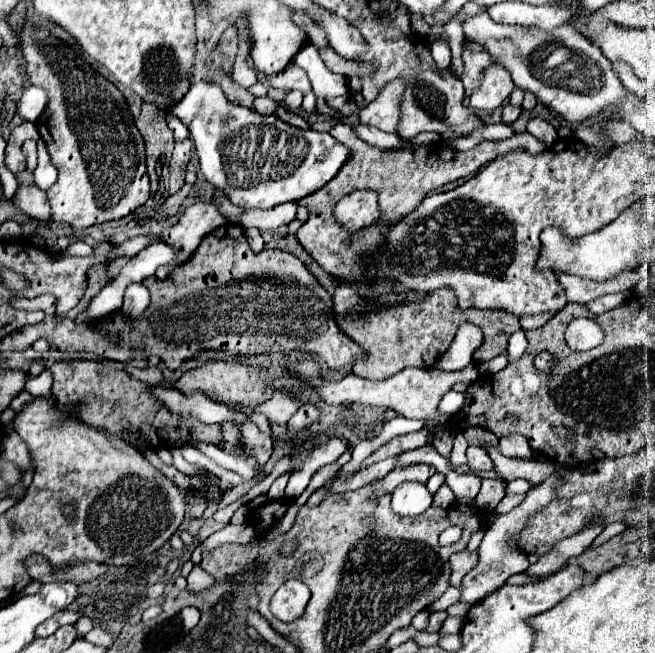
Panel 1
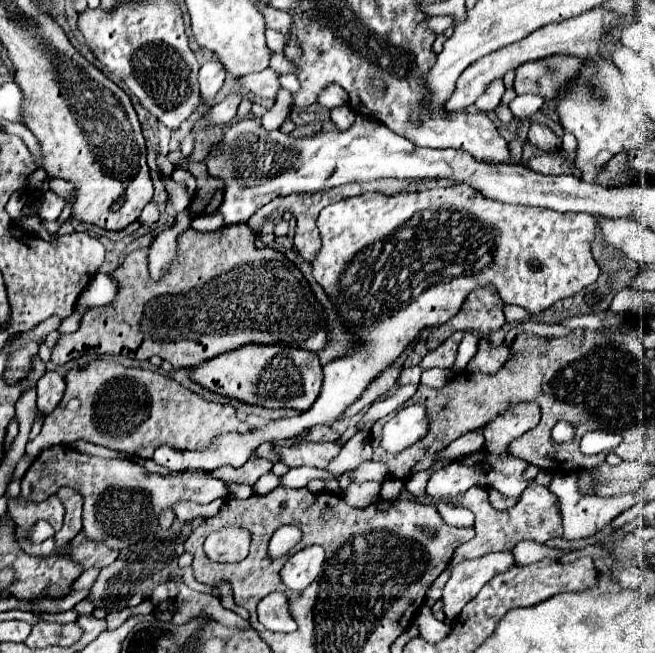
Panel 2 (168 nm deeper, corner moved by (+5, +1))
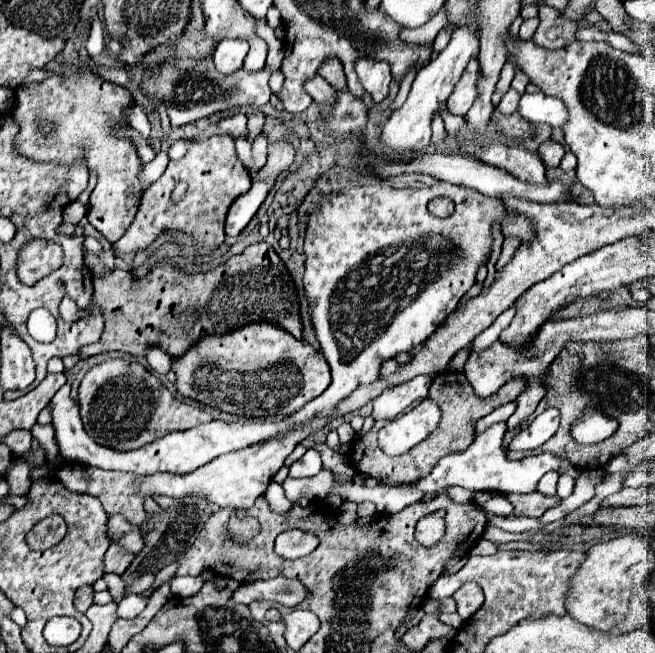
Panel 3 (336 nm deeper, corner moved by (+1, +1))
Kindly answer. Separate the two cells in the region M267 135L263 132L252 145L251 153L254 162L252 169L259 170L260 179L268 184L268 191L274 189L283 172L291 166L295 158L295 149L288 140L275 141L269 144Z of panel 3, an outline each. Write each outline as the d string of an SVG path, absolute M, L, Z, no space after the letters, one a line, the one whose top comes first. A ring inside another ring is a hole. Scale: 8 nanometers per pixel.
M263 132L261 133L261 136L258 136L255 140L255 142L252 145L251 153L252 158L254 159L254 162L252 164L252 169L254 171L258 171L266 164L269 150L268 146L270 145L267 140L267 135Z
M288 140L275 141L268 146L268 158L266 164L259 170L260 179L268 184L268 191L274 189L283 172L291 166L295 158L295 149Z

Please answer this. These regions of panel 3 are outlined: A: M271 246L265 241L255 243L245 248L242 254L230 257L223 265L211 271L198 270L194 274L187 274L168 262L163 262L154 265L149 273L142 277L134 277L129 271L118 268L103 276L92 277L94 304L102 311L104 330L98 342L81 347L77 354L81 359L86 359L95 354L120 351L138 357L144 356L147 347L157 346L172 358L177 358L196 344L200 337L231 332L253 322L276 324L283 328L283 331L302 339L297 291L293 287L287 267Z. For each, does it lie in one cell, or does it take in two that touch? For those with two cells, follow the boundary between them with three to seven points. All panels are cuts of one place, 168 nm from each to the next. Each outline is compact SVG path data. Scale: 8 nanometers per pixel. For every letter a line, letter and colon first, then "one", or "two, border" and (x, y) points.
A: one

